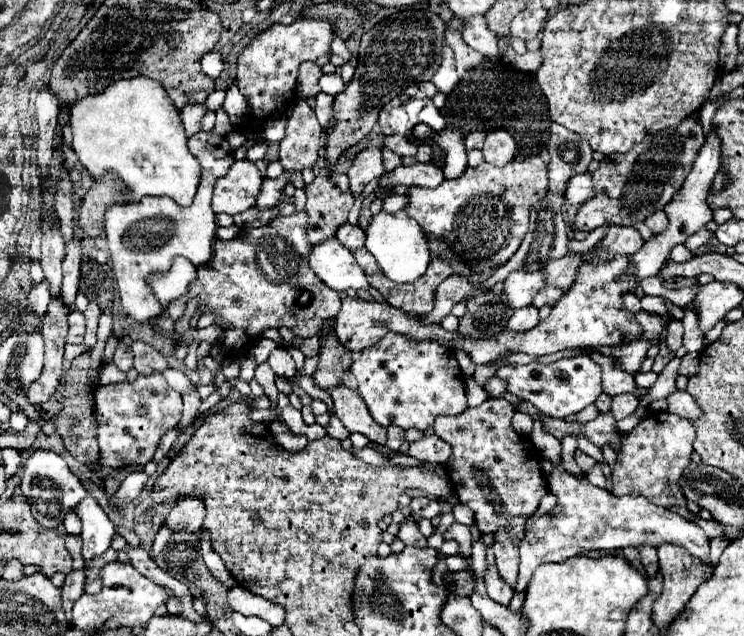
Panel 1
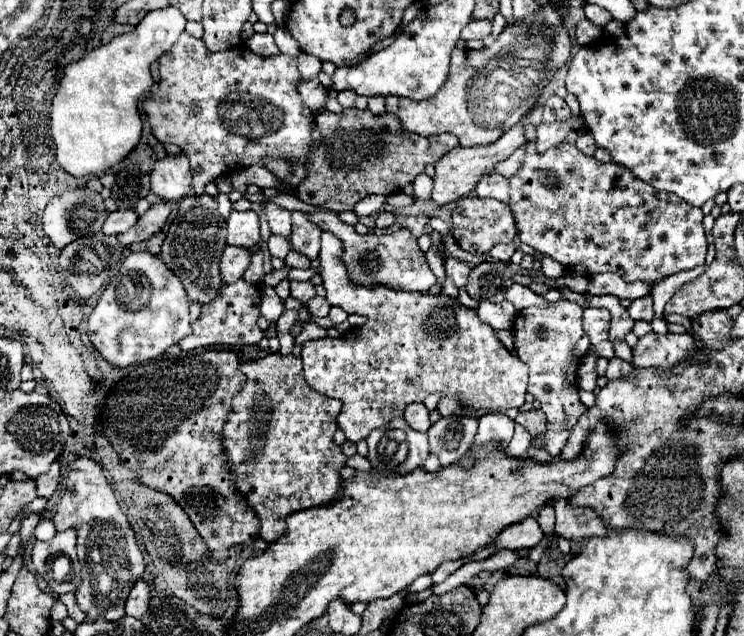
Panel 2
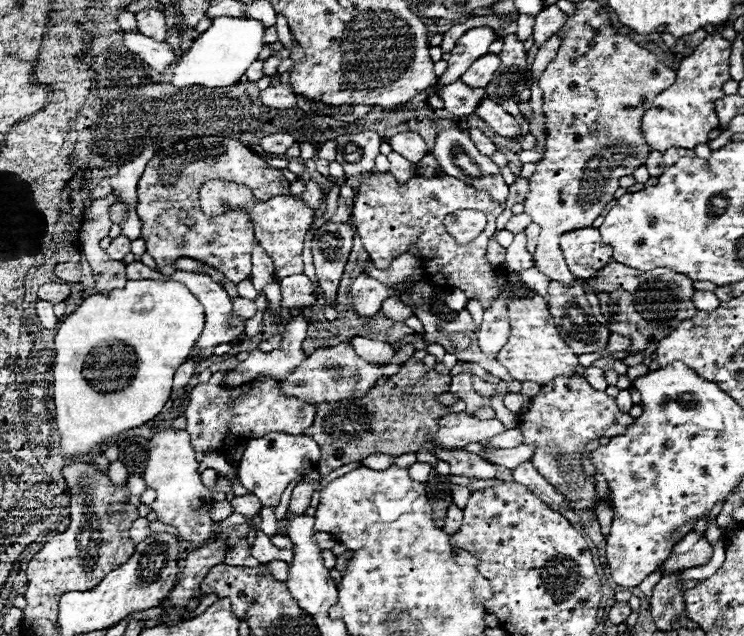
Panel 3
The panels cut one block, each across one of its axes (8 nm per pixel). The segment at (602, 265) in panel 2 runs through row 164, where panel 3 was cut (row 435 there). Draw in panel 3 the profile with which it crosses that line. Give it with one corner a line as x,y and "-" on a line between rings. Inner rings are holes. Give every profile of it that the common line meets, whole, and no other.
582,374
558,376
532,398
528,412
520,418
520,432
524,436
524,444
534,446
534,454
530,462
536,470
570,500
572,510
596,510
596,506
604,500
610,506
610,494
604,498
596,496
596,478
584,474
582,470
582,452
590,440
598,438
614,438
624,434
628,426
634,424
636,418
624,414
616,406
616,398
610,398
606,392
594,390

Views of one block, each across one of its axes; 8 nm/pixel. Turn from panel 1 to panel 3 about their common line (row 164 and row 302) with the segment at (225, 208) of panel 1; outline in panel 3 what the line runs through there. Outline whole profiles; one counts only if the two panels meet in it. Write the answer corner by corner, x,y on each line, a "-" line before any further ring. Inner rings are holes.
238,296
238,298
232,298
232,310
234,310
234,316
242,320
250,320
256,314
256,302

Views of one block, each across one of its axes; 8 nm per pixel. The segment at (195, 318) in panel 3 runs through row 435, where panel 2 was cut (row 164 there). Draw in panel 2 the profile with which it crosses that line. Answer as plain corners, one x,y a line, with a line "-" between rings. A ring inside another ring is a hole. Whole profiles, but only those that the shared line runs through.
174,6
152,10
142,18
142,22
136,26
134,32
120,34
110,44
98,46
92,52
88,52
82,60
66,66
64,76
58,82
58,92
52,100
50,126
52,126
52,140
56,144
56,160
68,174
72,174
74,178
84,178
88,174
102,176
112,166
120,164
138,146
142,138
142,118
138,112
138,102
140,96
146,94
152,86
150,64
158,60
162,52
170,50
170,46
184,32
185,25
184,16

